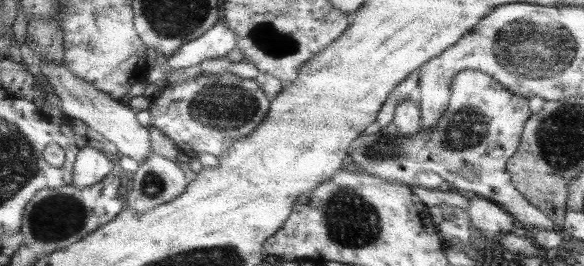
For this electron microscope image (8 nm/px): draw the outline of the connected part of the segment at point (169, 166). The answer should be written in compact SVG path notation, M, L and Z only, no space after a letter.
M155 150L130 176L132 180L126 204L141 214L173 202L186 193L190 184L180 163L157 154Z

